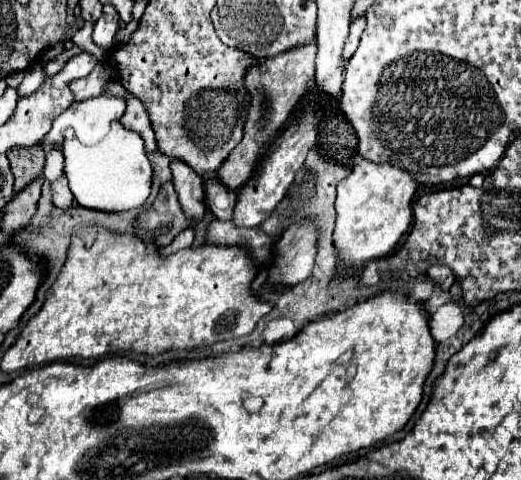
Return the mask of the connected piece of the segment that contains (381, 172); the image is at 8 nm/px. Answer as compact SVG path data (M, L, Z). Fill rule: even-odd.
M359 159L351 175L337 185L337 225L333 237L339 259L359 267L371 259L387 257L411 227L411 199L417 187L419 183L415 183L413 175L399 167L389 163L375 165L367 159Z

